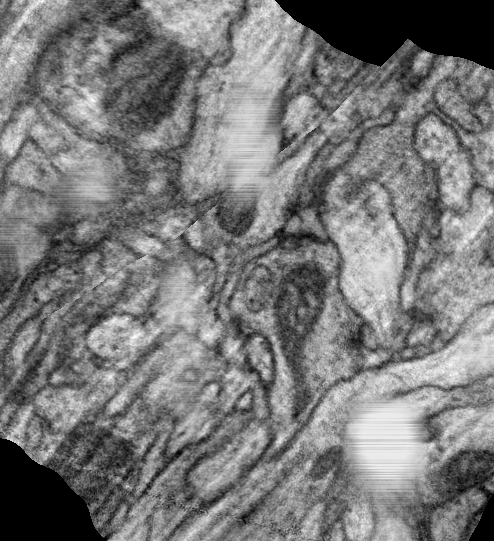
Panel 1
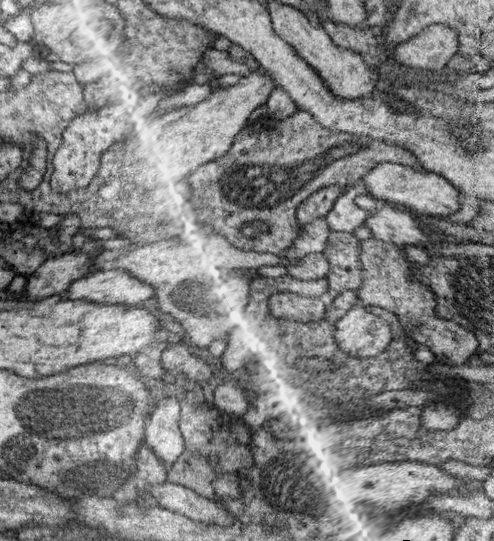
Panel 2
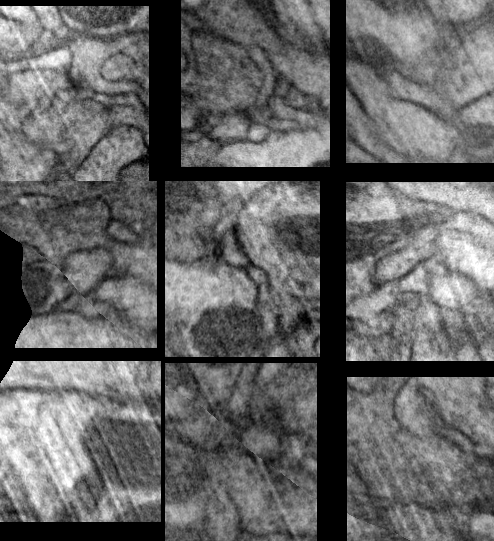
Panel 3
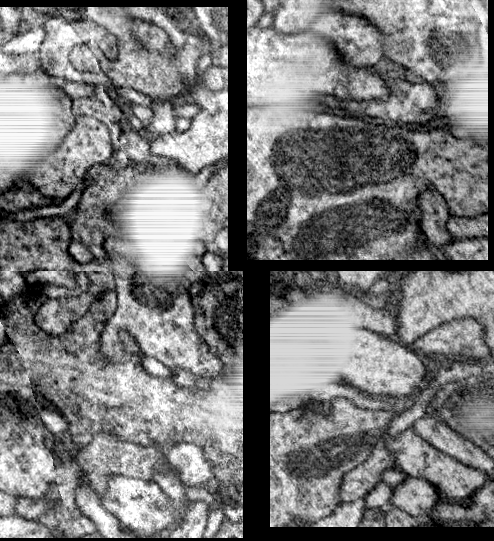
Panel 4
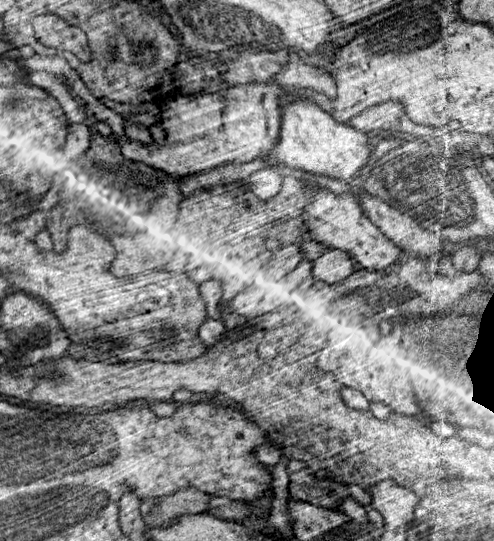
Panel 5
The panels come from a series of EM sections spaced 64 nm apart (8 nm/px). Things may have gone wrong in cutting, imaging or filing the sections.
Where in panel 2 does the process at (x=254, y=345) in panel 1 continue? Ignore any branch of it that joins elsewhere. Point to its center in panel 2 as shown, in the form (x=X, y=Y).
(x=318, y=206)

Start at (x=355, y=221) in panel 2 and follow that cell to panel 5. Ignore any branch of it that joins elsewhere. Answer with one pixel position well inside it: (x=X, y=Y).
(x=302, y=271)

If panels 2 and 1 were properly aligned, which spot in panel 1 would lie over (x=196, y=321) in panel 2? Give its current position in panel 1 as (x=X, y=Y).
(x=189, y=217)

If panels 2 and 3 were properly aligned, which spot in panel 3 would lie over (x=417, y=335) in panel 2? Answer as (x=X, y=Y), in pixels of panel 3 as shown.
(x=463, y=425)

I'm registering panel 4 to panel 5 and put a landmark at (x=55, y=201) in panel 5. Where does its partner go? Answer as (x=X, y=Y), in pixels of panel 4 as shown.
(x=81, y=215)

